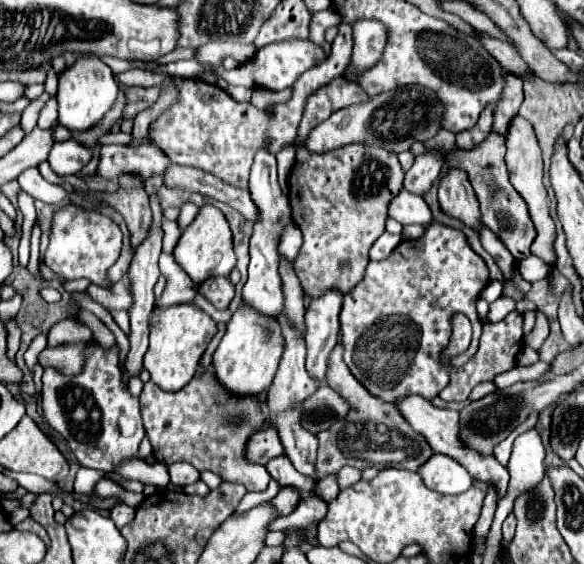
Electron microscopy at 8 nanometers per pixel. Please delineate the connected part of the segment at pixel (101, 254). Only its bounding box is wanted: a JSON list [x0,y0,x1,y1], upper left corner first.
[45,203,121,287]

